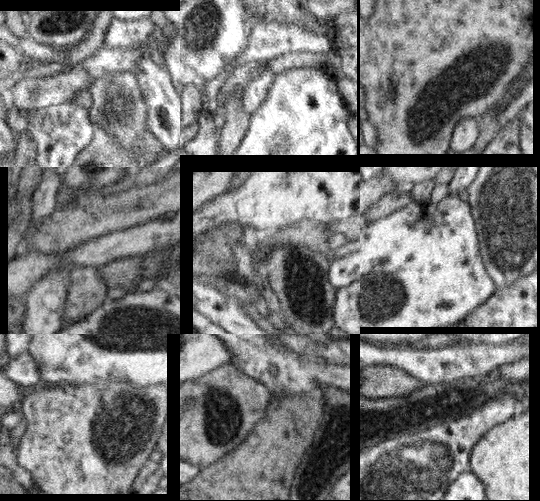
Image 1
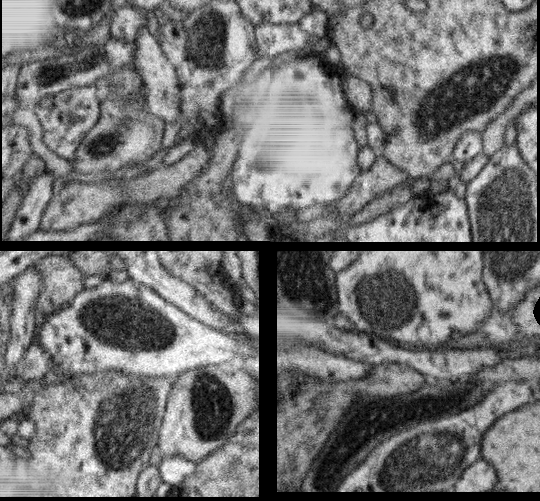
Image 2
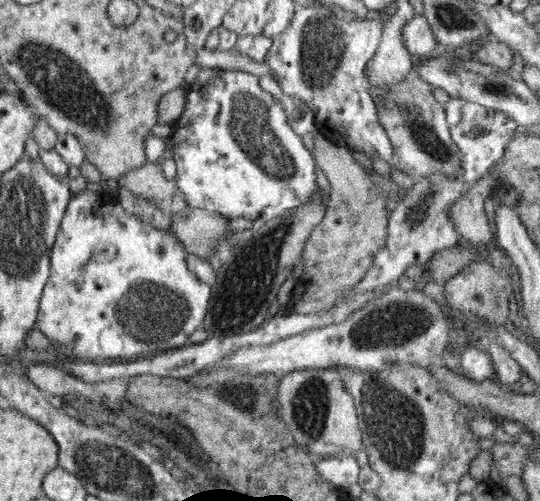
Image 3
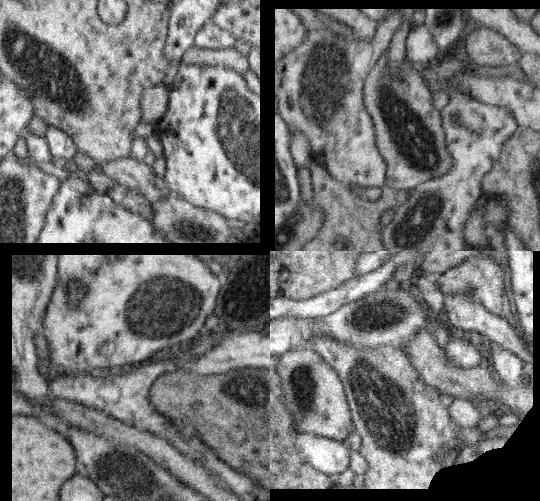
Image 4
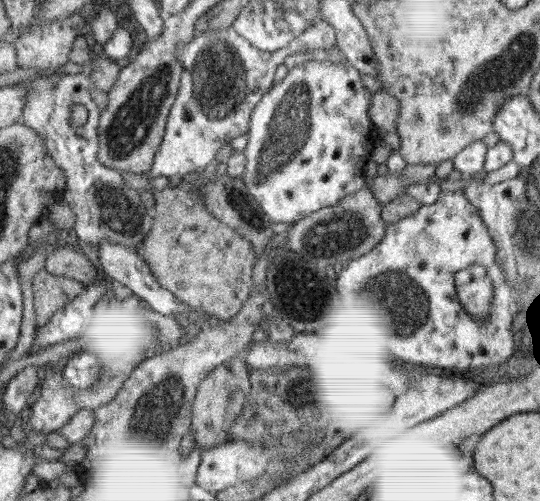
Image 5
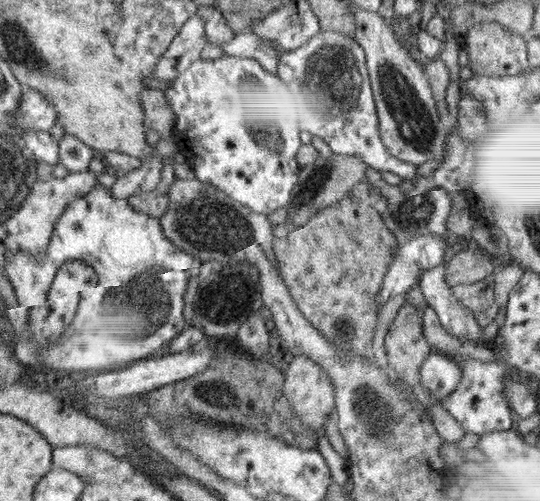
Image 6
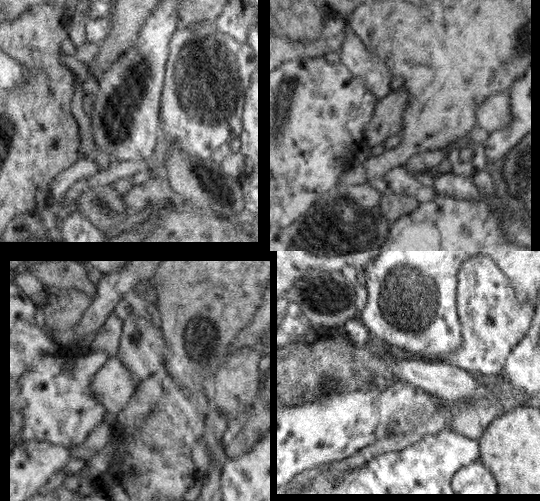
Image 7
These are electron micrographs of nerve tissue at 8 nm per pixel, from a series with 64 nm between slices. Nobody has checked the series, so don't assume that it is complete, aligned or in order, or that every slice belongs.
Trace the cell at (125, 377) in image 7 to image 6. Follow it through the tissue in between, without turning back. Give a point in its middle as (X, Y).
(438, 373)

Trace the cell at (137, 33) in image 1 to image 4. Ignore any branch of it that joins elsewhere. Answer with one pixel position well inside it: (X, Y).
(419, 47)

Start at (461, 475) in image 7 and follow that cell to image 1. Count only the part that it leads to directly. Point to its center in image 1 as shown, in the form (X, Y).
(468, 491)

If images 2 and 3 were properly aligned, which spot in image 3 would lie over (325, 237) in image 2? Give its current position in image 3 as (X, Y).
(212, 249)

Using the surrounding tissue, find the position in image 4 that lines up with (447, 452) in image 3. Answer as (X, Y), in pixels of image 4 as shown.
(444, 440)

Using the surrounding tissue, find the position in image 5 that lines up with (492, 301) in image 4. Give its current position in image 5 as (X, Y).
(42, 312)

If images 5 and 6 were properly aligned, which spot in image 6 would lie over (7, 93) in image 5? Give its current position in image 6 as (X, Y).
(536, 95)

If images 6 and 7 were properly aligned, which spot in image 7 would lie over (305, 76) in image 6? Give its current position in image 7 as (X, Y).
(233, 68)

